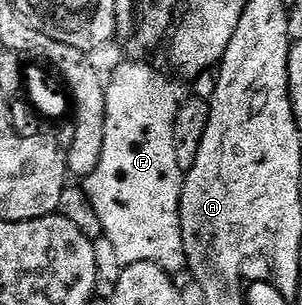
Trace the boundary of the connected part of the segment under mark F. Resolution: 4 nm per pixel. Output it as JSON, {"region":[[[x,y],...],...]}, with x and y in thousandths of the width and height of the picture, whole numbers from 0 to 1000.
{"region":[[[414,200],[374,243],[358,243],[348,285],[348,334],[354,338],[354,443],[341,449],[341,521],[328,528],[328,548],[301,561],[301,574],[278,584],[281,646],[295,656],[295,672],[308,682],[308,698],[321,708],[321,725],[334,734],[334,751],[348,761],[348,777],[361,787],[361,803],[374,813],[381,839],[401,852],[404,872],[434,862],[474,862],[477,856],[513,856],[540,862],[563,898],[613,895],[619,859],[613,849],[613,813],[606,810],[606,770],[599,767],[599,633],[613,620],[616,557],[603,554],[593,534],[593,508],[579,482],[579,390],[586,367],[599,361],[603,334],[586,331],[586,292],[517,226],[507,213],[490,213],[480,200]]]}

